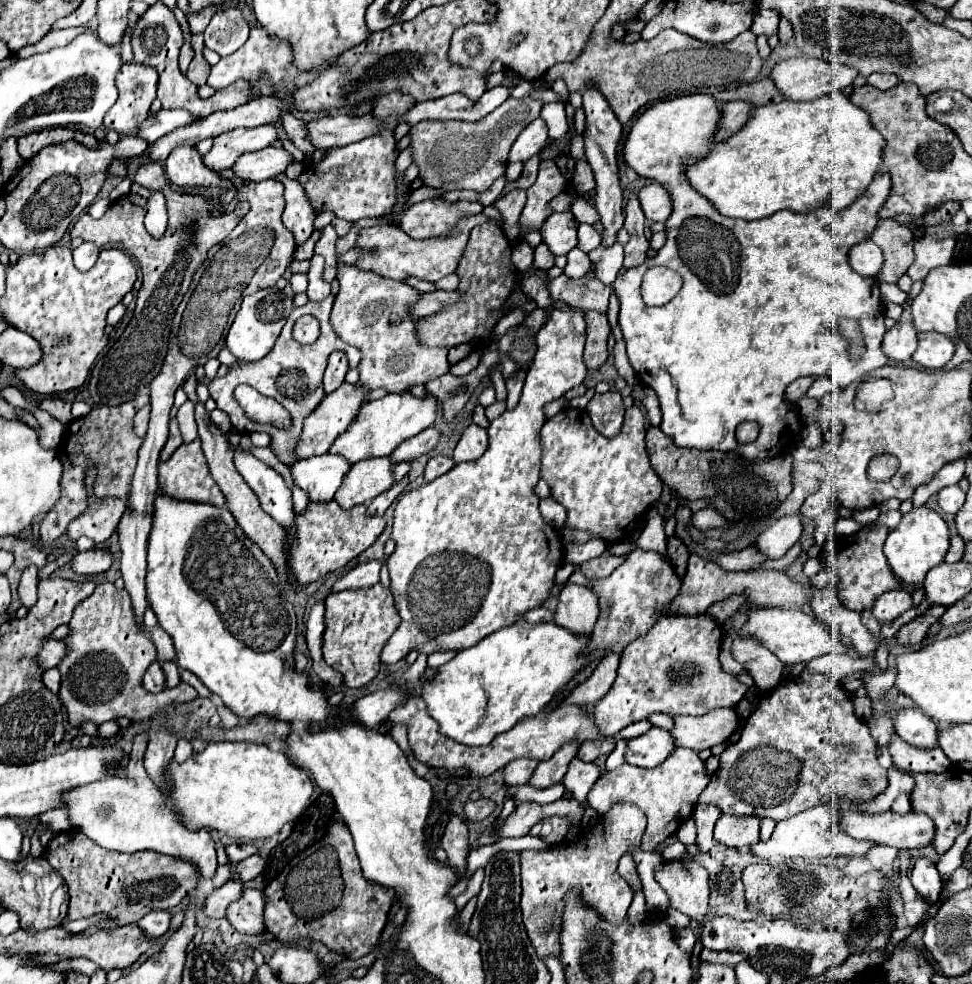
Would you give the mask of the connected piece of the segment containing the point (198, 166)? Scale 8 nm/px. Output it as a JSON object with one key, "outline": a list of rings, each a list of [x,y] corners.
{"outline":[[[177,147],[171,151],[171,155],[165,161],[165,173],[169,181],[177,187],[223,187],[223,189],[235,189],[233,181],[221,177],[215,171],[209,171],[201,155],[193,147]]]}

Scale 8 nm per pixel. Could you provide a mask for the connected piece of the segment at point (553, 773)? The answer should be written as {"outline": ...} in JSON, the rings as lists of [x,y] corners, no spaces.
{"outline":[[[567,743],[567,747],[561,747],[549,761],[543,761],[537,765],[537,769],[529,779],[529,785],[535,789],[545,789],[559,783],[567,773],[567,767],[571,759],[577,755],[577,751],[579,747],[575,747],[575,743]]]}

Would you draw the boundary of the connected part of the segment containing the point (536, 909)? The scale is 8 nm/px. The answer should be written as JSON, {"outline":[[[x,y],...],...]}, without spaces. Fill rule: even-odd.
{"outline":[[[615,803],[611,811],[597,815],[589,829],[581,829],[581,835],[573,841],[563,841],[561,845],[551,845],[541,851],[523,851],[521,853],[521,911],[527,935],[541,959],[559,957],[559,933],[563,911],[565,911],[565,895],[571,889],[581,893],[581,903],[591,907],[599,917],[619,925],[627,917],[627,909],[631,905],[631,887],[617,873],[619,859],[629,853],[631,847],[639,849],[641,833],[645,831],[645,815],[639,807],[629,803]]]}

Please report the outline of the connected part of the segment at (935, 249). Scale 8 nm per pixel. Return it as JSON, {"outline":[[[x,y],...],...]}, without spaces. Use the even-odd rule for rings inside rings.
{"outline":[[[921,237],[915,243],[915,261],[907,269],[907,275],[913,281],[925,279],[931,269],[947,265],[953,259],[953,251],[955,251],[955,239],[953,237],[949,237],[941,243],[933,241],[929,237]]]}

